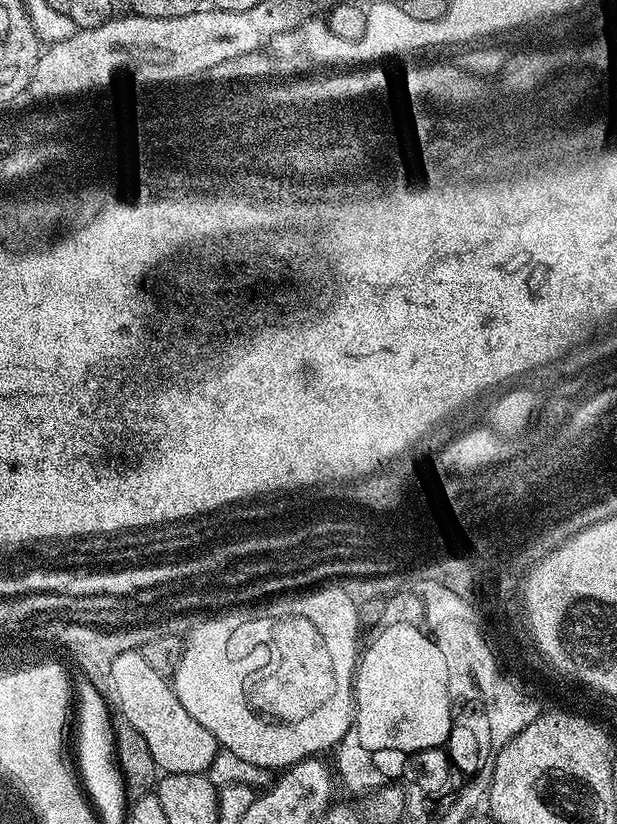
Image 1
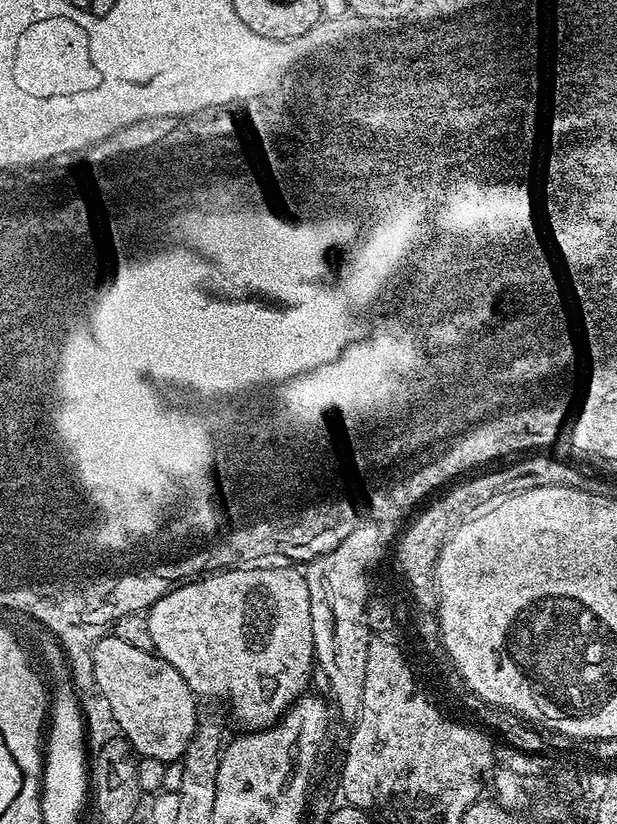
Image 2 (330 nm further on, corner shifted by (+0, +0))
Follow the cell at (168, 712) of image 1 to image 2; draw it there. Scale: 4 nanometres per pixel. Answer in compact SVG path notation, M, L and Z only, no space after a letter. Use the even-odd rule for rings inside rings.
M113 634L104 635L93 647L94 678L100 694L110 702L120 732L137 757L179 761L196 733L197 697L170 662L152 652L138 650Z

